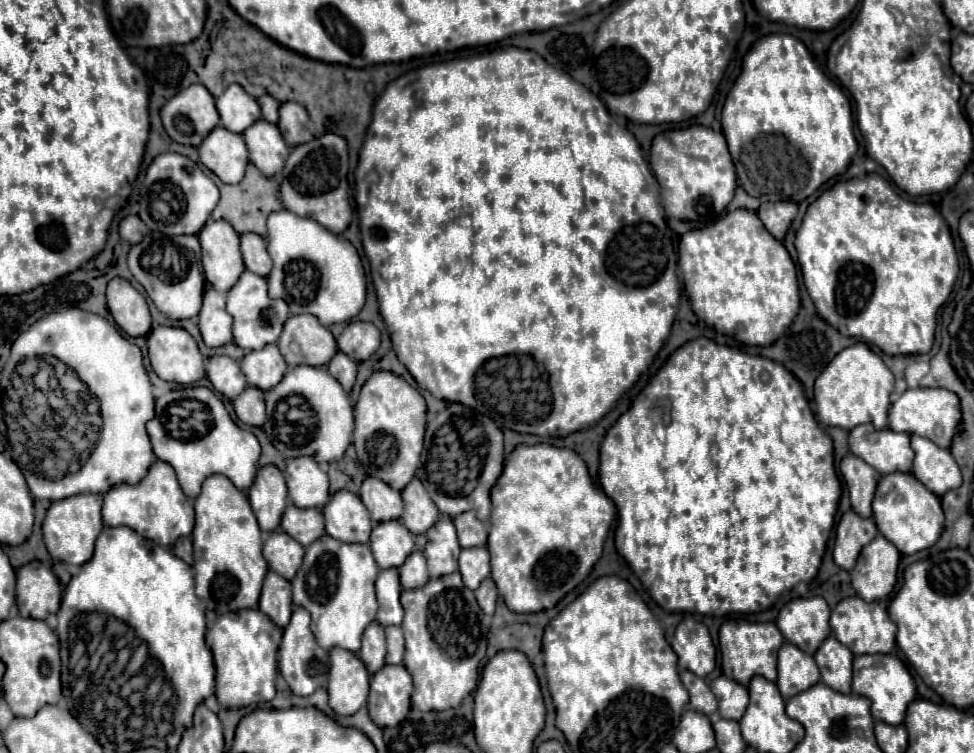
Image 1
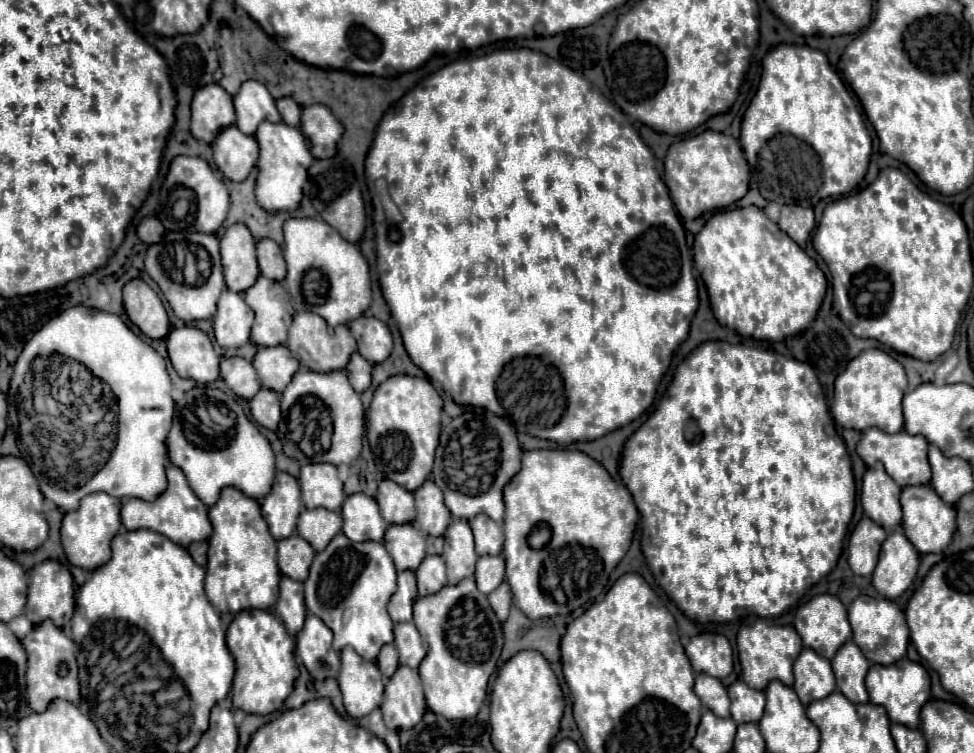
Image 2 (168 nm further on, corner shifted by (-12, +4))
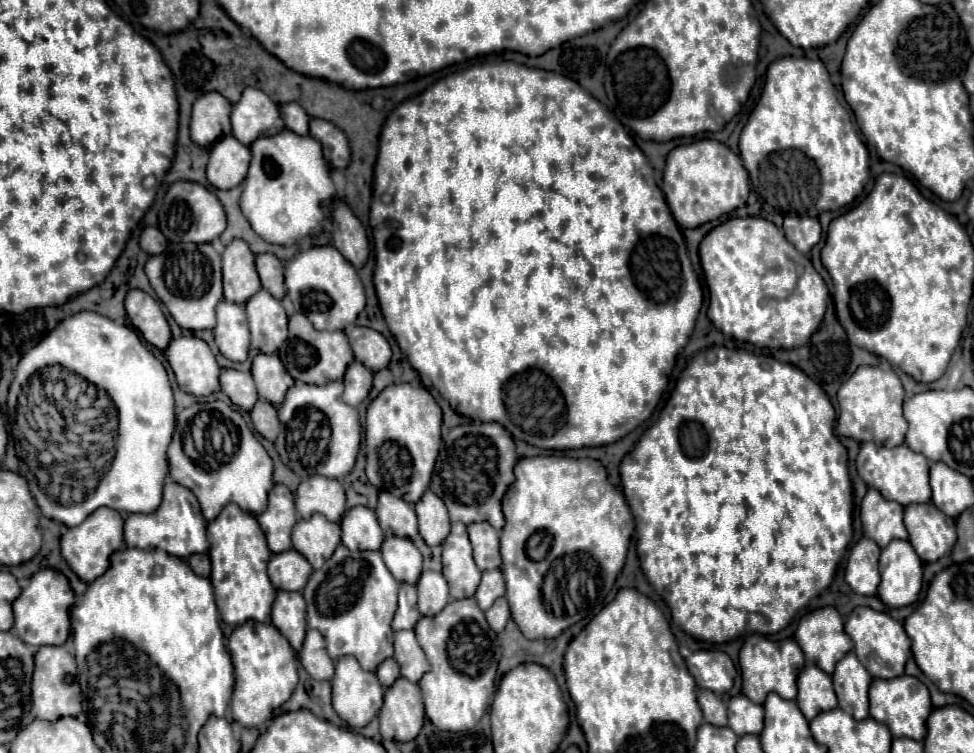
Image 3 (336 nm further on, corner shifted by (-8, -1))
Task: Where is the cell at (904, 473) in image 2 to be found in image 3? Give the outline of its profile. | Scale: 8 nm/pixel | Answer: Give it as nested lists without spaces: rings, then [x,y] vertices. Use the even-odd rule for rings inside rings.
[[[863,443],[857,455],[857,473],[867,483],[867,487],[875,487],[883,491],[885,499],[897,501],[899,505],[907,507],[911,503],[929,503],[931,501],[931,487],[929,487],[929,461],[925,455],[911,451],[905,443],[899,447],[881,447],[875,443]]]

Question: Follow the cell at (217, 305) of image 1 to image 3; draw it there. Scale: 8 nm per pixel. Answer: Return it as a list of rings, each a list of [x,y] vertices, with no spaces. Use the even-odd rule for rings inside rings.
[[[221,301],[217,305],[217,327],[213,329],[215,343],[223,357],[243,363],[249,355],[249,327],[241,305]]]

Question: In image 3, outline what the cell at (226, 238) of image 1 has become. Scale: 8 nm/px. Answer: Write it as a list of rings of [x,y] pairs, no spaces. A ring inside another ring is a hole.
[[[235,239],[223,251],[223,287],[225,301],[245,305],[255,291],[261,289],[255,271],[255,255],[241,239]]]

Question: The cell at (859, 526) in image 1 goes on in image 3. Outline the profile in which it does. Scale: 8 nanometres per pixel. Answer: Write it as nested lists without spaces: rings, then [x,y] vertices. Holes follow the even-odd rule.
[[[863,537],[857,545],[853,545],[845,569],[845,581],[857,595],[875,597],[879,587],[879,545],[873,539]]]

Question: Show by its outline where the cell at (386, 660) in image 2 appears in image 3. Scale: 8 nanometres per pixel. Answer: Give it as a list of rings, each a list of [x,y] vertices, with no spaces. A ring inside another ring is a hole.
[[[385,659],[377,669],[377,677],[385,689],[391,687],[395,683],[395,679],[399,679],[399,665],[395,663],[395,659]]]

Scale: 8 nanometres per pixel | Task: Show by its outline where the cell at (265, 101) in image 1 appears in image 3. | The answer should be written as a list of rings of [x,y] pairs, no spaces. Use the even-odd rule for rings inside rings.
[[[285,103],[279,107],[285,127],[297,135],[309,135],[309,115],[299,103]]]

